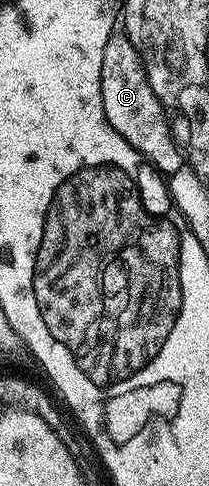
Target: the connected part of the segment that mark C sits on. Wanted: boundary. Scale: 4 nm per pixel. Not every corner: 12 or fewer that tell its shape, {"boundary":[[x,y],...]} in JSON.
{"boundary":[[124,33],[103,48],[103,112],[165,176],[183,151]]}

